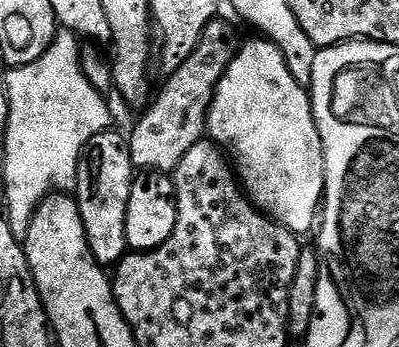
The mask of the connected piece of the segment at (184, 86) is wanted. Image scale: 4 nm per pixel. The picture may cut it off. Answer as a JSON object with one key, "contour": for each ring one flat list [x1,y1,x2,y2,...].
{"contour":[[210,22,197,40,197,48,172,74,166,75,163,91,154,95,153,101,138,115,139,123,126,139,131,163,139,172,171,174,181,156,193,148,193,144,204,141,207,134,207,109,215,95,221,76,229,68,237,53,235,30,227,22]]}

